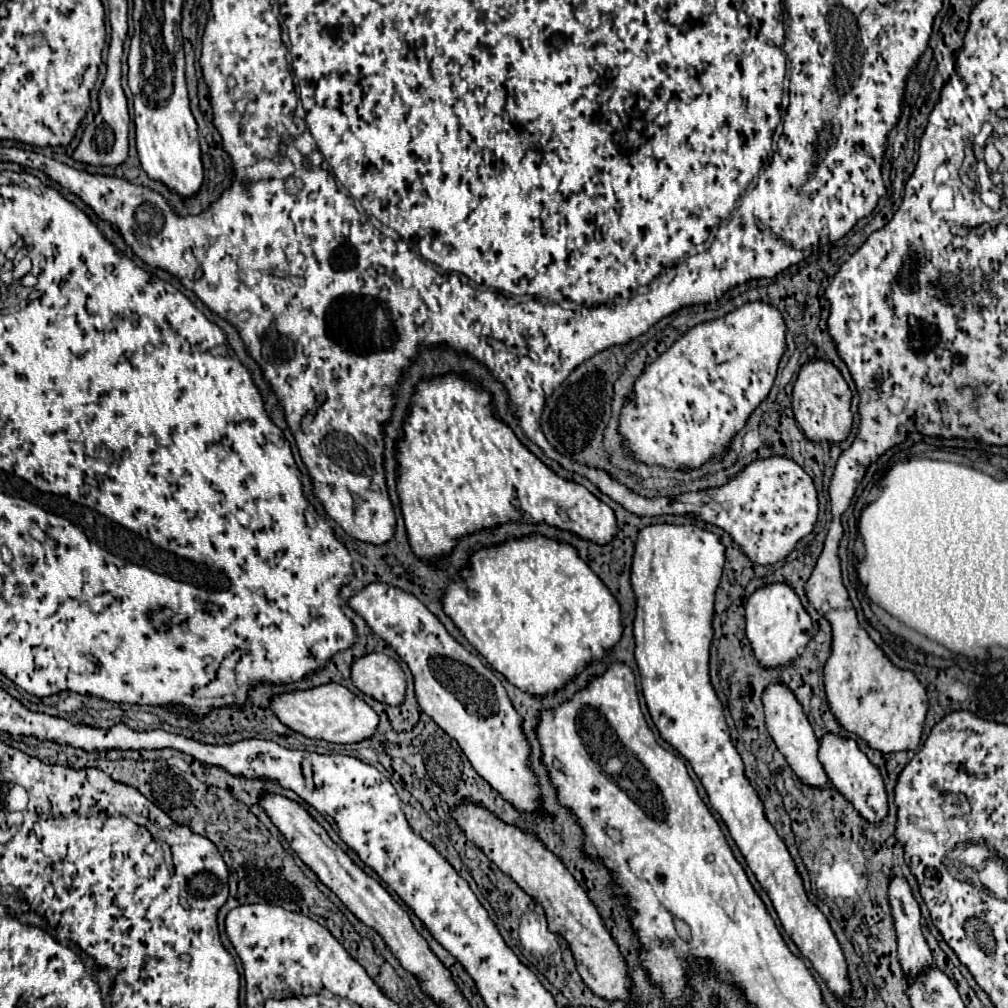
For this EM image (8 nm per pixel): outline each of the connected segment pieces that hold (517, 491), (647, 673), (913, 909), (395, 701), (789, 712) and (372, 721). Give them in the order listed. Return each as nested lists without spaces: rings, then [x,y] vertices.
[[[458,376],[432,378],[416,386],[412,400],[414,406],[408,422],[404,424],[404,438],[400,440],[396,456],[400,464],[398,494],[402,502],[402,516],[408,530],[408,542],[416,558],[424,562],[438,562],[450,556],[466,536],[492,530],[508,522],[520,524],[520,512],[528,512],[534,520],[538,520],[538,524],[572,532],[586,542],[596,542],[598,546],[606,546],[618,536],[620,528],[614,512],[584,486],[558,478],[526,446],[522,446],[508,426],[492,418],[492,410],[488,406],[490,396],[478,386]]]
[[[658,524],[648,526],[640,532],[632,562],[632,588],[636,594],[636,620],[634,620],[634,638],[636,638],[636,662],[642,678],[642,694],[646,698],[652,722],[656,724],[660,736],[674,746],[694,768],[702,786],[708,792],[712,808],[722,816],[724,824],[730,830],[736,846],[740,848],[746,864],[754,872],[760,886],[768,892],[774,910],[790,934],[802,956],[806,956],[818,974],[828,982],[830,990],[846,998],[850,994],[850,984],[846,978],[846,962],[842,948],[824,918],[824,914],[808,900],[802,878],[792,862],[792,856],[786,850],[786,844],[778,838],[774,826],[764,816],[764,804],[758,792],[752,788],[750,780],[744,774],[744,762],[738,750],[732,744],[730,730],[724,718],[722,702],[718,700],[712,682],[710,682],[710,642],[712,642],[712,620],[714,620],[714,592],[718,588],[724,564],[724,546],[714,532],[706,532],[694,526],[670,526]]]
[[[892,876],[892,882],[888,884],[888,902],[892,908],[892,916],[894,916],[894,924],[896,924],[896,932],[898,932],[898,958],[902,964],[902,970],[908,978],[918,976],[924,968],[932,966],[932,952],[922,936],[920,930],[920,908],[916,898],[912,896],[912,888],[906,882],[904,876]]]
[[[368,654],[352,666],[352,682],[364,694],[386,706],[400,706],[406,698],[406,674],[386,654]]]
[[[774,684],[774,686],[768,686],[764,690],[762,702],[764,702],[764,714],[766,714],[768,732],[770,732],[772,740],[776,742],[778,750],[784,754],[786,762],[790,764],[790,768],[794,770],[796,778],[800,778],[800,782],[804,782],[806,786],[812,786],[812,788],[828,786],[828,776],[826,776],[822,764],[818,760],[820,742],[814,736],[814,730],[812,730],[806,714],[802,712],[802,706],[794,698],[794,694],[786,686]]]
[[[324,684],[312,690],[300,690],[292,694],[280,694],[272,700],[272,710],[282,724],[314,740],[326,740],[332,744],[356,744],[372,738],[380,722],[378,714],[356,694],[340,684]]]

